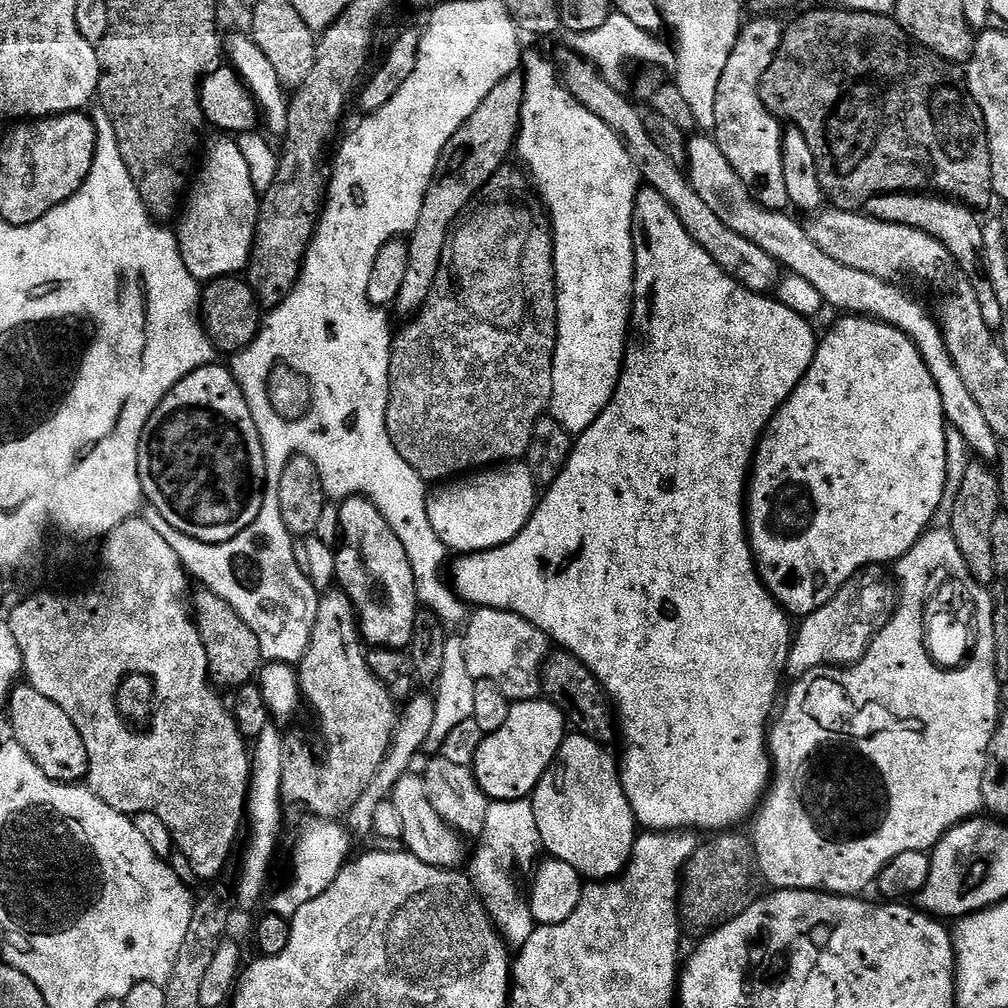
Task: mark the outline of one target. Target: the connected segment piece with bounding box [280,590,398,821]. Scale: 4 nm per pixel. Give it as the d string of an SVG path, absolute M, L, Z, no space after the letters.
M329 590L320 596L318 618L314 624L310 646L298 665L300 690L303 699L316 711L320 719L320 732L324 735L324 760L316 760L316 756L303 744L296 740L287 745L282 766L282 786L280 795L285 801L305 808L312 818L335 821L347 817L348 812L362 798L362 790L370 786L370 778L378 774L378 766L386 758L392 745L398 723L398 704L392 695L374 678L368 665L368 652L365 641L360 634L360 621L356 619L356 608L352 600L343 590Z

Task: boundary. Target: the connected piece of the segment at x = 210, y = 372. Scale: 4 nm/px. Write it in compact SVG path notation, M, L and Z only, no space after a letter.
M213 362L194 370L178 382L162 398L152 417L146 422L140 439L138 470L144 499L156 507L156 512L176 532L215 546L233 540L254 518L264 505L264 451L250 414L250 406L227 367L219 368Z

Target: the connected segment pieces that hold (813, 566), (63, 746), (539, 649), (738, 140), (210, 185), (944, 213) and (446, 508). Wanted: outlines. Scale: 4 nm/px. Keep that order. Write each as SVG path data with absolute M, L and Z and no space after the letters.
M844 314L839 318L841 320L825 336L823 333L819 337L814 362L810 362L810 370L804 375L800 385L790 394L788 401L777 410L776 417L770 421L768 429L761 436L746 489L748 542L756 557L756 566L760 570L760 577L763 578L769 594L792 618L809 616L814 614L814 610L826 606L826 602L830 602L830 598L834 598L834 594L838 594L838 590L856 573L873 566L891 565L906 555L918 543L921 536L929 531L930 525L935 521L936 512L940 509L940 503L944 497L944 487L948 477L946 474L946 421L942 398L914 342L906 333L880 320L851 314Z
M24 682L13 688L8 700L6 715L12 719L12 732L15 743L20 744L34 758L38 770L46 774L46 778L57 780L63 784L75 784L83 781L88 774L88 755L86 742L82 742L82 734L78 734L78 726L70 722L66 710L46 698L46 694L38 694L32 685Z
M477 607L475 611L471 613L470 619L467 621L466 629L463 633L464 645L466 646L466 666L470 669L470 674L477 680L489 680L494 682L506 695L508 695L509 701L515 702L518 700L534 700L541 695L544 686L544 664L548 661L550 655L550 641L548 636L542 630L538 630L538 626L534 626L526 618L522 618L518 614L513 612L507 612L506 610L494 610L493 608L481 608Z
M760 14L755 17L757 20L750 19L741 27L740 36L737 38L737 44L730 51L730 58L726 61L725 69L722 70L722 76L718 81L718 92L715 99L715 129L714 129L714 139L718 150L722 150L722 154L726 154L726 162L730 162L730 166L734 166L734 174L738 174L738 178L745 186L748 188L748 192L752 196L753 200L757 204L760 204L766 210L770 212L783 212L789 207L788 195L786 194L786 177L782 175L782 142L784 141L785 129L782 127L781 121L777 120L776 117L771 116L766 110L766 106L762 106L760 101L760 74L765 72L765 70L770 66L770 62L774 62L776 57L776 52L780 48L780 43L784 37L785 25L783 23L779 24L776 21L777 17L772 14Z
M220 139L224 140L214 141L208 157L205 160L203 157L199 165L179 217L180 228L175 229L182 262L186 262L188 275L198 282L235 276L247 269L256 237L256 219L260 213L258 193L251 181L245 155L235 139Z
M883 192L872 196L862 209L863 215L874 218L878 222L890 222L898 226L910 226L914 230L922 230L922 234L930 234L951 254L953 261L964 268L979 269L982 264L984 247L982 234L984 224L977 213L966 204L951 198L928 192Z
M508 462L463 478L452 478L428 497L430 526L453 553L488 552L510 542L526 527L538 503L538 485L527 463Z

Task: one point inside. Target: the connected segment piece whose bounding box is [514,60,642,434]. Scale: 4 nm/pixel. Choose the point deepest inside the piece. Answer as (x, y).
(588, 185)

